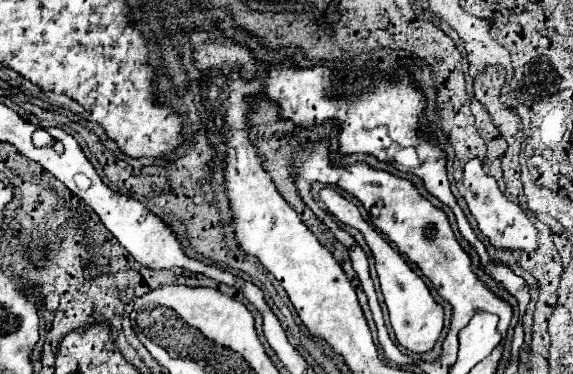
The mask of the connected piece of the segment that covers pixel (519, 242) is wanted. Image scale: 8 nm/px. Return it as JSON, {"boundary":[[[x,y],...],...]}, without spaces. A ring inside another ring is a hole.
{"boundary":[[[471,158],[465,164],[465,172],[463,172],[463,198],[473,214],[473,218],[477,220],[479,230],[489,238],[489,242],[497,248],[507,248],[507,250],[523,250],[523,252],[531,252],[533,248],[537,248],[537,230],[531,224],[531,220],[527,218],[527,214],[513,202],[509,202],[503,192],[497,188],[497,182],[493,176],[489,176],[483,170],[483,160],[479,158]]]}

